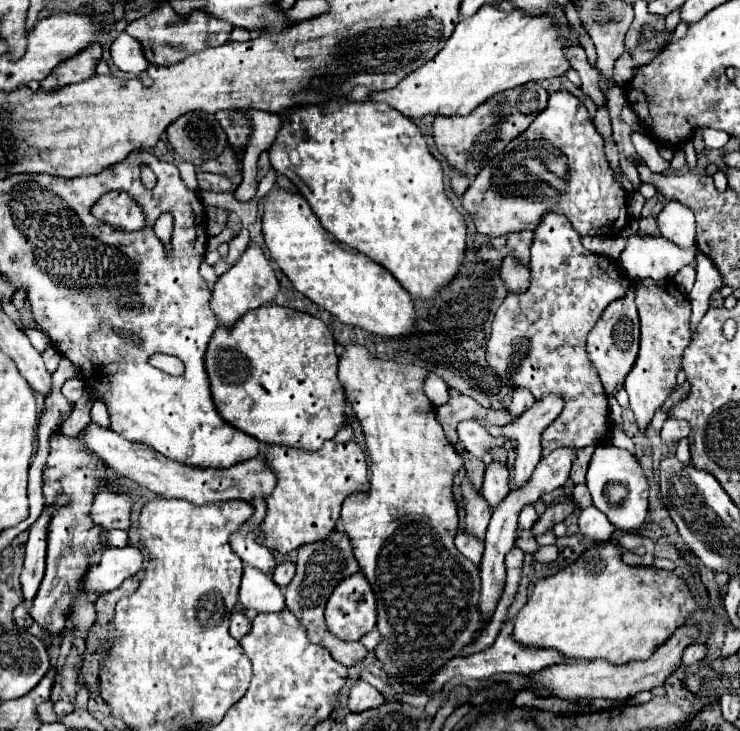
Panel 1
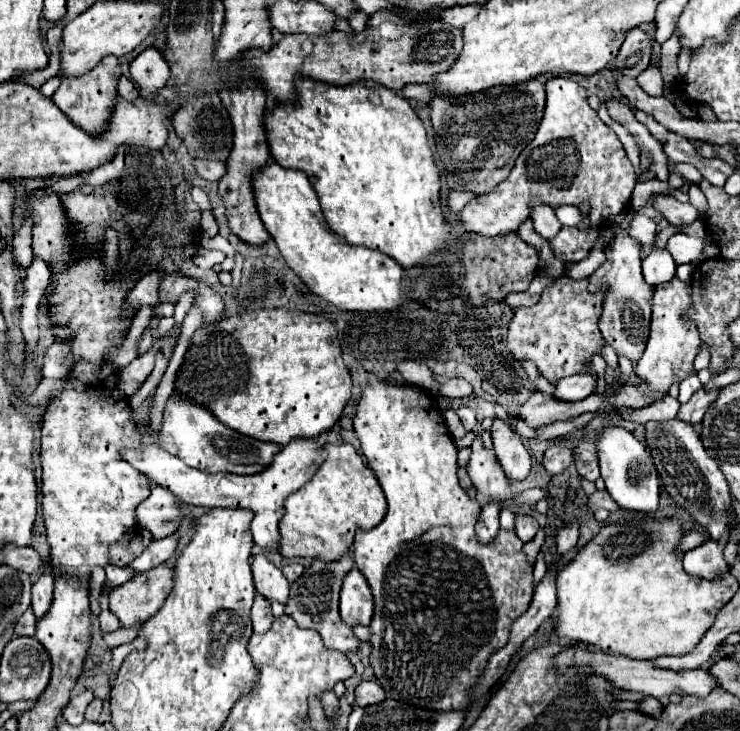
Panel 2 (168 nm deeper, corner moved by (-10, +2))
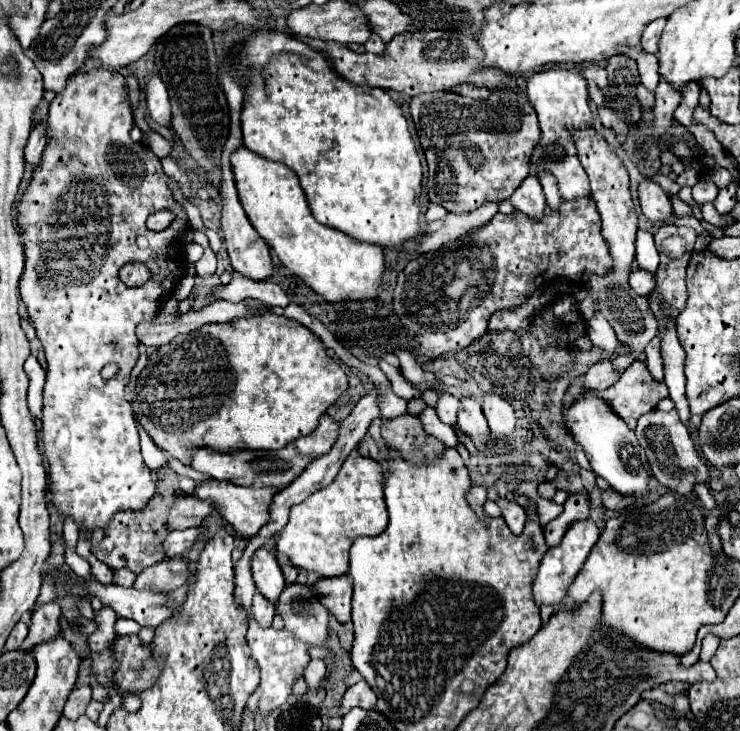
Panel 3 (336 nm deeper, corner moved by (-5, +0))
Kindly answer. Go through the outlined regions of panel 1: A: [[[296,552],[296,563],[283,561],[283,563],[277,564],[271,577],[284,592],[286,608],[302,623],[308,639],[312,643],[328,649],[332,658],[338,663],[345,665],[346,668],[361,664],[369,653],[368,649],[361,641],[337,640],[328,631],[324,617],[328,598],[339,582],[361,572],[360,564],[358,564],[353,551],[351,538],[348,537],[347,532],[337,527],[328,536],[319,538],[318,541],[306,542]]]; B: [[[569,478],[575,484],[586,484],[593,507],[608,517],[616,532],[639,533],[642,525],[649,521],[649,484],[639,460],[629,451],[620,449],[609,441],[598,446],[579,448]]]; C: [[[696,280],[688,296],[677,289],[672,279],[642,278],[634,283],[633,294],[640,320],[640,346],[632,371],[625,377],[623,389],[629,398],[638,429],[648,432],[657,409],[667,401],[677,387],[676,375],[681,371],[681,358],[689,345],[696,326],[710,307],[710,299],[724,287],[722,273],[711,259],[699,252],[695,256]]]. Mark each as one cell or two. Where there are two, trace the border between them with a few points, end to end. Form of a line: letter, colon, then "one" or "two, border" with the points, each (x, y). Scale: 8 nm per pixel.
A: two, border (295, 563), (293, 577), (282, 589)
B: two, border (596, 446), (588, 463), (585, 483)
C: two, border (688, 296), (691, 310), (690, 329), (692, 334)

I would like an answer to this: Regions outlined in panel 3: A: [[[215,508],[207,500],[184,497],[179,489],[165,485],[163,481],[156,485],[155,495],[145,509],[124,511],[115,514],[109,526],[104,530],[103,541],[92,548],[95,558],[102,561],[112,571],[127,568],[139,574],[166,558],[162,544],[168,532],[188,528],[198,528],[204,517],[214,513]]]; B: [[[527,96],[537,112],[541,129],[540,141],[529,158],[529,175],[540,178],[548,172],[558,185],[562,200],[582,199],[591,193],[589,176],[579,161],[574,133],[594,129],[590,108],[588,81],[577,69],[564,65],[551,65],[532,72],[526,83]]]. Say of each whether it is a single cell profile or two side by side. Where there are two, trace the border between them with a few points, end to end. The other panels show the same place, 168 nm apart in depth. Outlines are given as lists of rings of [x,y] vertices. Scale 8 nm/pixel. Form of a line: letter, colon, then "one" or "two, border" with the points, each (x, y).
A: two, border (180, 494), (172, 500), (167, 509), (165, 526), (168, 531)
B: one

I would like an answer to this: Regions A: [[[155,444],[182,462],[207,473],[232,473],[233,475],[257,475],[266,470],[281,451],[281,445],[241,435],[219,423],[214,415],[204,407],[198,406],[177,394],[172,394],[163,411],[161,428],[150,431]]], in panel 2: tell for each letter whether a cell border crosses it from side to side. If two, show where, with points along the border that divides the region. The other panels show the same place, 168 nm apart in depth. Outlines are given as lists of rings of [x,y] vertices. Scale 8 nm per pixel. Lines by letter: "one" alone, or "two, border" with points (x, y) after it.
A: one

